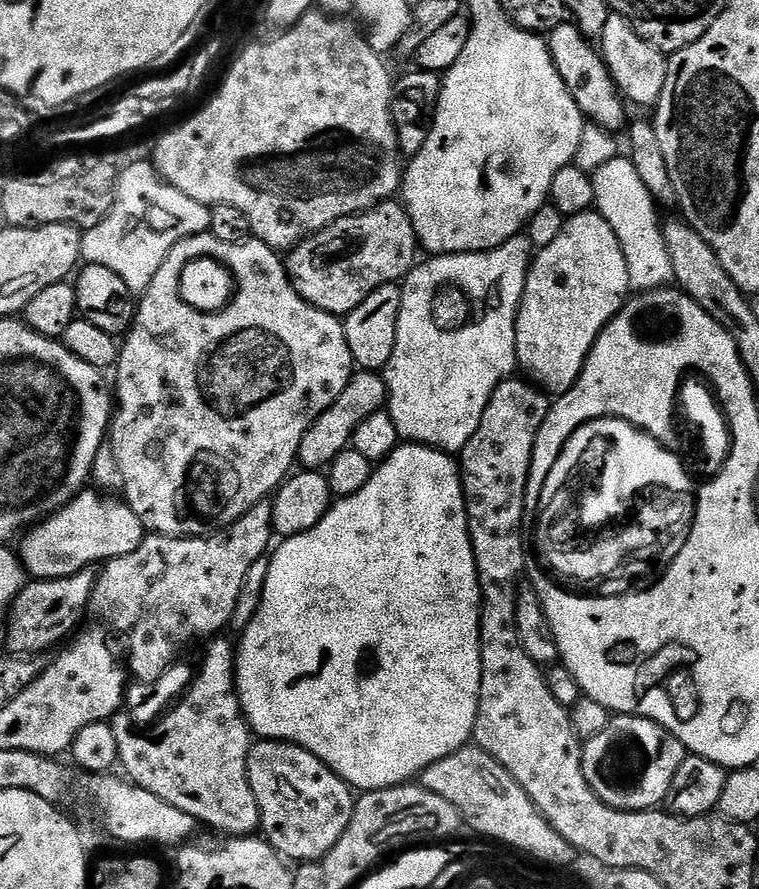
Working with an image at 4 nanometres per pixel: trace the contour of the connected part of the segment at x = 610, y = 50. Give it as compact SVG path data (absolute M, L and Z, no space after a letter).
M609 14L606 26L602 26L602 34L598 37L598 51L604 57L604 65L610 70L625 101L629 105L641 104L648 110L655 109L662 98L662 86L666 86L668 56L665 52L639 36L624 16L615 14Z

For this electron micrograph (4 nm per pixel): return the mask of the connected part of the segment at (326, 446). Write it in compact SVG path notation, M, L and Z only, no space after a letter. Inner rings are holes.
M363 370L353 371L350 382L346 382L346 390L334 398L332 405L325 410L306 430L306 438L302 438L298 464L304 470L324 470L332 463L333 458L339 452L343 452L352 442L352 431L370 414L381 411L388 399L388 387L384 384L383 375L380 372L365 372Z

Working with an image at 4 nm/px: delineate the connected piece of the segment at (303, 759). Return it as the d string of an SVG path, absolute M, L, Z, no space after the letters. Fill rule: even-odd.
M257 739L248 752L248 781L258 802L263 839L289 861L323 861L352 817L353 789L330 766L297 744Z

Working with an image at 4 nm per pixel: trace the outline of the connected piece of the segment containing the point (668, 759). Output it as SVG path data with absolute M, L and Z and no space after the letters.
M616 714L602 734L583 741L582 774L600 803L623 812L646 812L667 801L670 782L674 782L685 755L684 743L658 722Z

